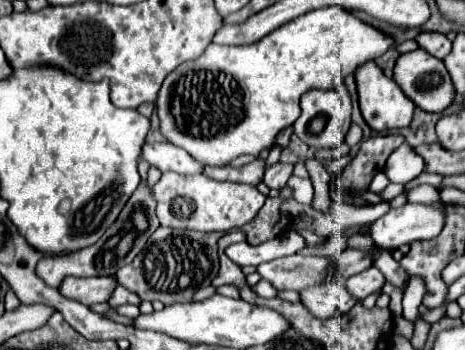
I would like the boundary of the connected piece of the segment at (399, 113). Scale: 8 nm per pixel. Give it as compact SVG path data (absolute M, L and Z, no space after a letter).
M367 62L361 64L355 70L355 78L357 78L357 92L359 92L359 106L361 106L361 114L365 118L365 122L377 130L395 130L395 128L407 128L413 120L413 112L415 112L415 104L413 100L409 100L405 96L405 92L397 86L397 82L393 78L387 78L381 68L375 62Z

